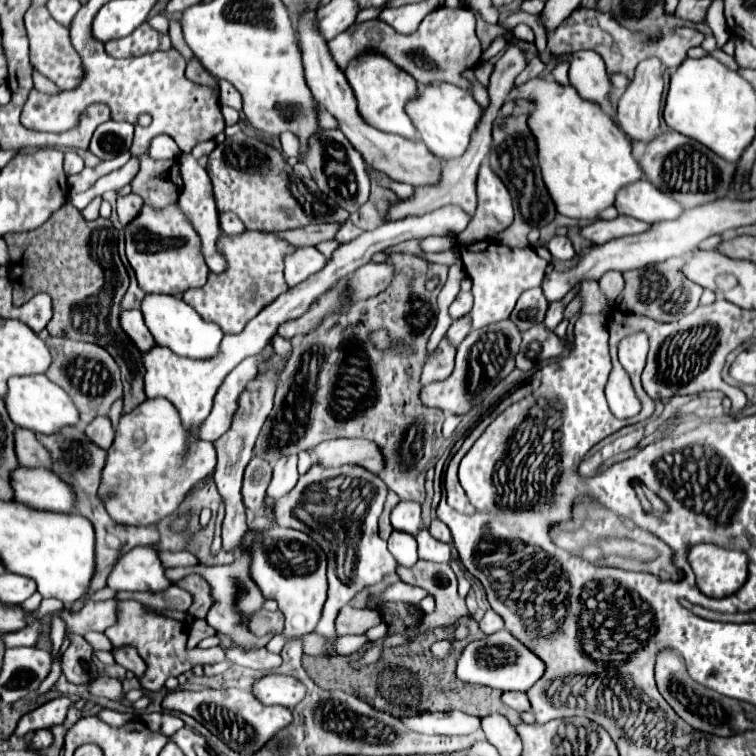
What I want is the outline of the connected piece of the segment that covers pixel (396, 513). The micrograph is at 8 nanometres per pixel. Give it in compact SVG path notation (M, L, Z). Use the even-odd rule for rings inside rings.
M402 500L392 510L392 526L396 530L404 530L408 534L416 534L422 526L420 520L420 504L414 500Z

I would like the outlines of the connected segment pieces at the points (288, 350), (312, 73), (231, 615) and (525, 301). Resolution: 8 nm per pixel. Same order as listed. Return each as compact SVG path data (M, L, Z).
M274 334L274 336L272 336L272 342L274 342L276 354L278 354L280 358L288 360L290 354L292 354L292 344L290 344L290 342L284 342L284 338L282 338L280 334Z
M306 10L300 14L298 20L298 34L300 34L300 48L302 48L302 58L304 58L304 70L306 70L306 84L312 90L316 102L324 106L340 124L340 130L346 134L346 138L352 142L352 146L362 154L364 162L368 166L374 166L374 170L380 170L388 174L396 182L406 182L412 186L420 184L438 184L440 180L440 166L442 162L420 142L408 140L404 136L396 134L386 134L362 120L362 116L356 110L356 98L352 94L352 88L344 76L344 72L336 66L332 54L328 54L328 44L320 30L316 28L316 12Z
M240 554L240 556L236 556L234 564L228 564L228 566L202 566L202 564L198 564L196 568L186 568L186 574L200 574L212 586L212 596L214 596L216 604L210 608L210 612L206 616L208 624L212 628L216 628L218 634L226 634L238 644L250 642L250 648L260 648L260 646L266 646L268 638L250 636L248 628L244 626L244 618L242 618L242 614L252 614L254 610L262 608L262 602L264 602L264 596L260 594L258 586L252 582L252 578L248 574L248 564L250 564L248 556Z
M530 288L518 298L510 320L524 332L536 324L542 324L546 310L548 310L548 300L544 298L542 290Z

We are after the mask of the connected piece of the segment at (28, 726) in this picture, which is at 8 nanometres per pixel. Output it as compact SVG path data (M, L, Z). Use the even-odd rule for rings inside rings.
M66 696L50 700L50 702L42 704L42 706L38 706L36 710L24 714L20 718L18 728L16 728L14 734L16 736L26 736L28 732L34 732L34 730L40 730L40 728L52 728L56 724L62 724L70 706L72 706L72 700L66 698Z

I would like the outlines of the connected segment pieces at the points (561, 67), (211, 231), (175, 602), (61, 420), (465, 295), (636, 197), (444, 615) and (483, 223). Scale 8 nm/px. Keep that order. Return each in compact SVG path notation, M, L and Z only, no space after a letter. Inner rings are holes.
M560 60L560 62L554 66L552 76L554 76L556 82L560 82L560 84L568 84L568 62L566 62L566 60Z
M192 154L180 156L180 168L182 168L182 178L184 178L184 190L178 198L178 206L180 206L180 210L184 210L184 216L188 218L188 222L192 222L192 228L200 236L204 262L208 264L210 272L222 272L226 268L226 260L216 252L216 238L220 236L222 230L220 230L220 224L218 224L218 210L216 210L216 204L214 204L210 178L208 178L206 170L194 160Z
M168 586L162 592L116 592L116 600L128 600L134 598L152 610L178 610L178 612L188 612L192 606L194 598L190 592L178 588L178 586Z
M36 374L36 376L16 376L8 380L8 394L4 396L4 404L8 410L8 416L12 418L12 422L20 428L28 428L34 432L42 432L42 434L54 434L64 426L74 426L78 424L78 410L72 404L72 400L68 398L68 394L56 386L54 382L50 382L44 374Z
M460 292L456 300L450 304L450 316L456 320L472 310L472 294L470 292Z
M640 180L634 182L632 186L624 186L624 190L616 194L614 206L620 214L632 216L636 220L644 220L648 224L674 220L676 216L682 214L682 206L674 198L652 186L648 180Z
M416 562L412 568L398 566L396 574L402 582L424 588L436 598L436 610L424 618L424 628L432 626L450 626L462 616L470 616L464 600L456 592L456 576L450 564L436 562ZM448 610L448 612L440 612Z
M488 162L480 166L476 182L478 206L466 230L458 236L460 244L472 244L476 240L492 240L506 230L514 220L514 208L506 186L492 172Z

